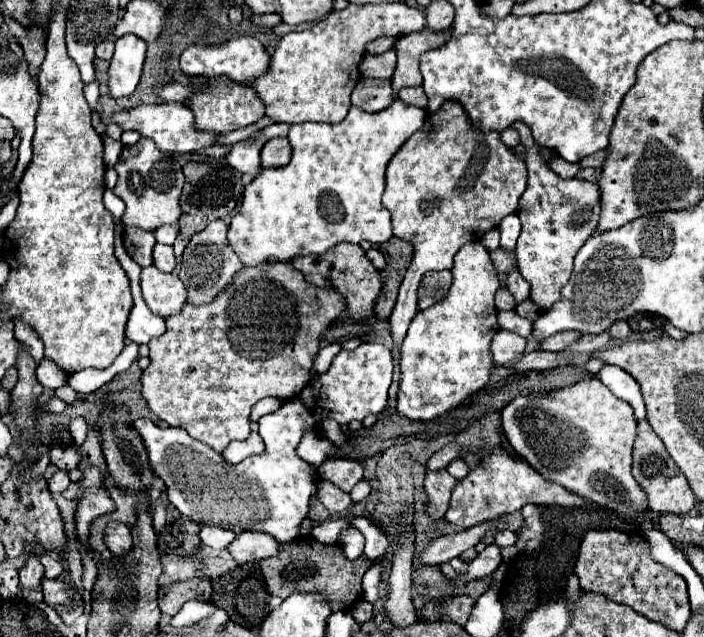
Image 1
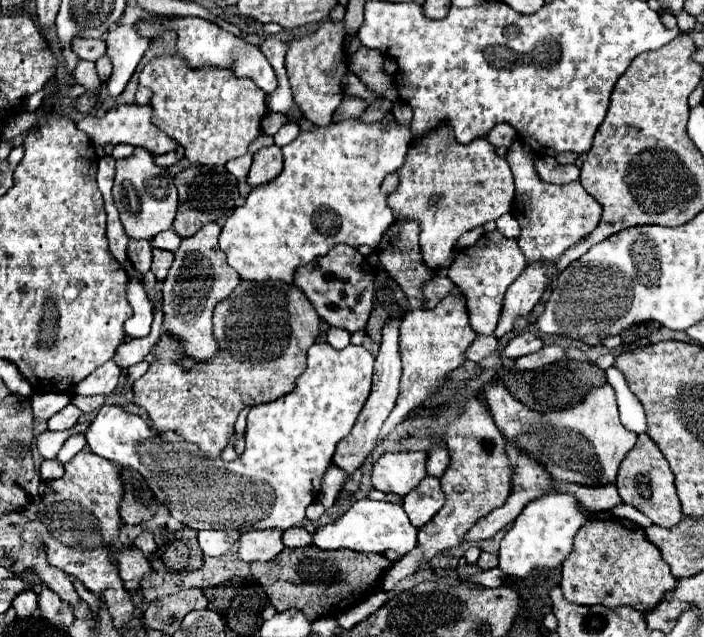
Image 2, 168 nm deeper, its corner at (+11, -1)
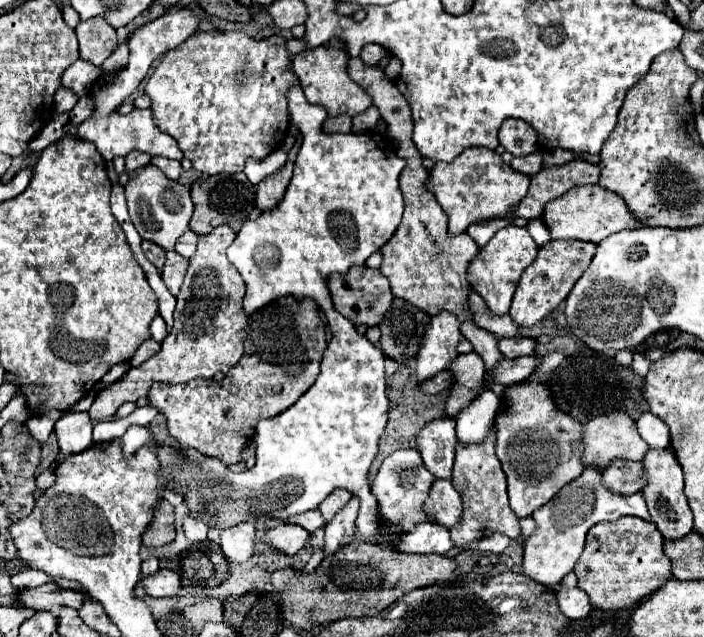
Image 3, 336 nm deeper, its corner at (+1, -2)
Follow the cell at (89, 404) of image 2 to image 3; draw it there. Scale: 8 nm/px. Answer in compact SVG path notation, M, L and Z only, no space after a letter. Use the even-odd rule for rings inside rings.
M218 225L208 235L198 235L194 231L186 231L174 245L174 251L182 257L192 257L190 267L186 271L184 283L176 295L176 311L174 311L174 327L170 335L162 341L160 353L144 361L140 367L132 367L128 375L124 375L114 385L96 393L96 399L90 407L92 421L106 421L114 417L118 407L126 401L138 401L148 395L148 389L156 381L164 383L188 383L196 377L210 379L216 371L228 371L234 367L242 353L242 337L240 329L246 327L246 313L242 307L244 299L244 281L234 265L226 259L226 249L234 241L236 233L228 225Z

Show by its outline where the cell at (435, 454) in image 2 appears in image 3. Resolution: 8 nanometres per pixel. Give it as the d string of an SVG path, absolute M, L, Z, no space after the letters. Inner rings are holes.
M450 417L436 419L428 423L418 433L418 451L424 459L426 469L440 479L452 477L452 463L454 463L454 447L456 447L456 421Z

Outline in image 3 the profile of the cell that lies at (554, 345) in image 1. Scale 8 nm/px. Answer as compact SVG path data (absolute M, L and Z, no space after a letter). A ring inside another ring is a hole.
M532 337L498 339L498 349L508 359L516 359L516 357L522 357L522 355L534 355L536 353L536 339L532 339Z

